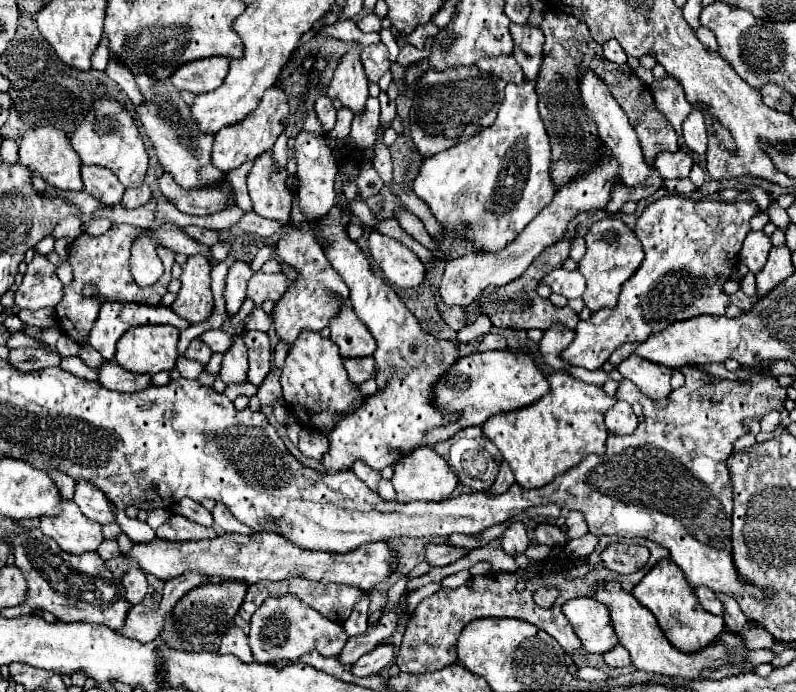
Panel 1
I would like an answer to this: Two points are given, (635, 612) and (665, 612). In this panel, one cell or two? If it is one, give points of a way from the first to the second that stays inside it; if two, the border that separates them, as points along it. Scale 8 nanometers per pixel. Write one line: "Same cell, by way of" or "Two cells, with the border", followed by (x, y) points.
Two cells, with the border (632, 593), (632, 596), (642, 606), (645, 606), (654, 614), (659, 627), (664, 631), (669, 643), (672, 643), (682, 652), (697, 652), (710, 644)

